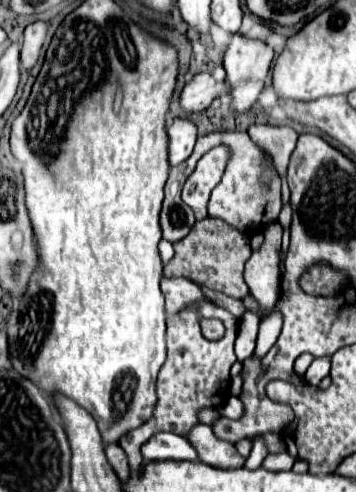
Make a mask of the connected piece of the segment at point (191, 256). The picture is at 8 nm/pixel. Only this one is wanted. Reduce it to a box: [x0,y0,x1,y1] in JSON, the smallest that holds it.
[163,218,251,298]

